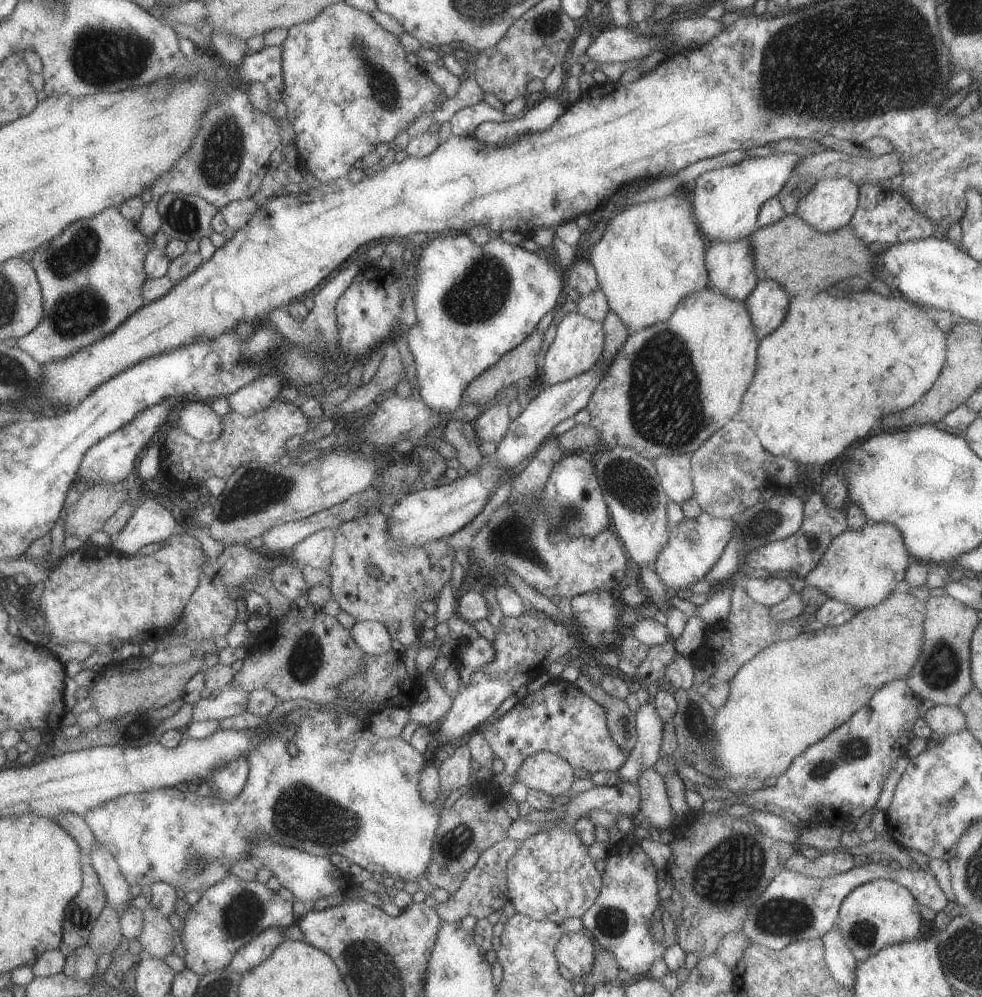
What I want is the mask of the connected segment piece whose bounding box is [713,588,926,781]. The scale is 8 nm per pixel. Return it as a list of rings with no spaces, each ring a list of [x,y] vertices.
[[[903,588],[895,590],[885,600],[882,600],[877,606],[870,609],[861,609],[842,625],[835,625],[832,627],[822,626],[818,630],[811,632],[807,631],[799,633],[795,638],[787,639],[770,644],[767,648],[760,650],[751,660],[748,660],[739,670],[735,676],[730,680],[730,691],[721,708],[716,710],[715,718],[713,719],[714,733],[716,734],[716,752],[714,759],[726,770],[729,776],[757,778],[763,781],[769,776],[778,777],[783,774],[791,761],[801,754],[806,748],[815,744],[818,740],[825,738],[827,734],[834,731],[838,726],[841,726],[846,720],[851,718],[851,715],[859,710],[869,702],[876,690],[879,690],[884,684],[895,679],[904,679],[908,675],[909,670],[914,665],[914,662],[921,654],[921,647],[924,639],[924,616],[926,613],[925,600],[913,597],[909,592]]]

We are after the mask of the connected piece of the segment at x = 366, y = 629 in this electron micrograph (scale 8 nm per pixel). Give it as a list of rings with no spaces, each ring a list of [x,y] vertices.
[[[357,621],[349,630],[351,638],[364,654],[380,657],[392,650],[390,634],[377,621]]]

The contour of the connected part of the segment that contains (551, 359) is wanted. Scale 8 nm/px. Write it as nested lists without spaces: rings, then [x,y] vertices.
[[[577,311],[565,312],[555,329],[555,336],[543,358],[539,376],[549,385],[568,381],[587,372],[600,359],[604,341],[602,323],[581,316]]]

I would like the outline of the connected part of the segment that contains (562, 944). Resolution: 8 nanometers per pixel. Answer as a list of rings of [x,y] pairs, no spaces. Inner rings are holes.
[[[584,930],[562,934],[558,938],[554,955],[558,964],[562,964],[571,972],[575,980],[581,980],[592,969],[595,952],[590,935]]]

